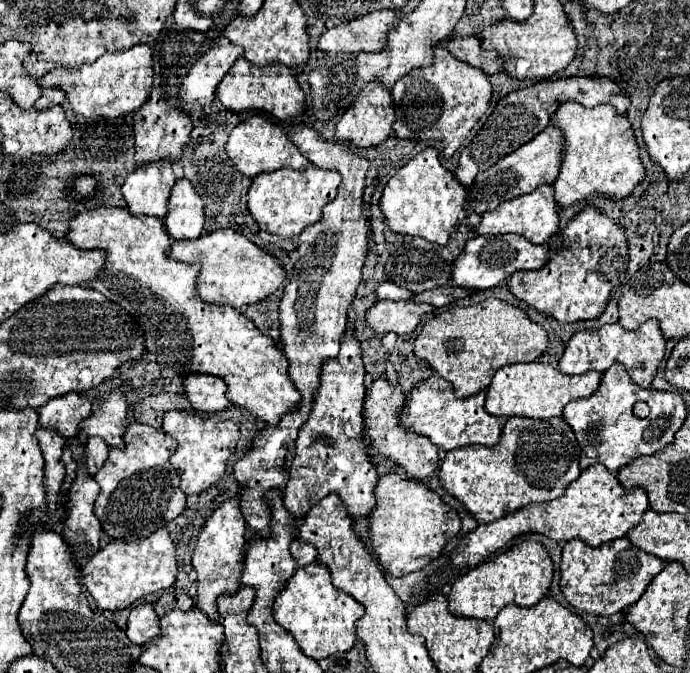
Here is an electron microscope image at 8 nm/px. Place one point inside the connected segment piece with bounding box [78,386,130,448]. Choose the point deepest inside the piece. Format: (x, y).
(108, 421)

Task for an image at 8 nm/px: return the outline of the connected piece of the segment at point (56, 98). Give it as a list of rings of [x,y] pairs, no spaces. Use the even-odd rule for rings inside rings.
[[[44,88],[40,102],[36,102],[36,108],[48,108],[48,106],[52,106],[52,104],[60,104],[62,100],[64,100],[64,92],[62,92],[62,90]]]

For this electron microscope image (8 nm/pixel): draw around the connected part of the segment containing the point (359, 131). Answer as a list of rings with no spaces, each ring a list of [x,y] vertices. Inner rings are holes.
[[[374,80],[374,82],[364,84],[364,88],[360,90],[360,96],[356,96],[356,100],[348,106],[348,110],[336,124],[336,138],[348,140],[358,148],[370,148],[370,146],[378,146],[380,142],[384,142],[390,136],[392,124],[394,124],[392,92]]]

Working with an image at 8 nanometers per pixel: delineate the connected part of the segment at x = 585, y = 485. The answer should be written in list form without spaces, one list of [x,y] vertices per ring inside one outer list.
[[[592,464],[590,468],[582,470],[582,474],[566,488],[564,496],[550,500],[548,504],[528,504],[528,508],[520,508],[516,514],[512,512],[490,524],[478,524],[478,528],[470,532],[462,540],[462,544],[450,554],[452,566],[476,566],[492,552],[506,546],[514,536],[524,532],[540,532],[556,542],[580,538],[590,546],[600,546],[604,542],[626,536],[626,532],[640,522],[646,508],[648,498],[642,488],[624,488],[618,482],[616,474],[608,472],[604,464]]]

